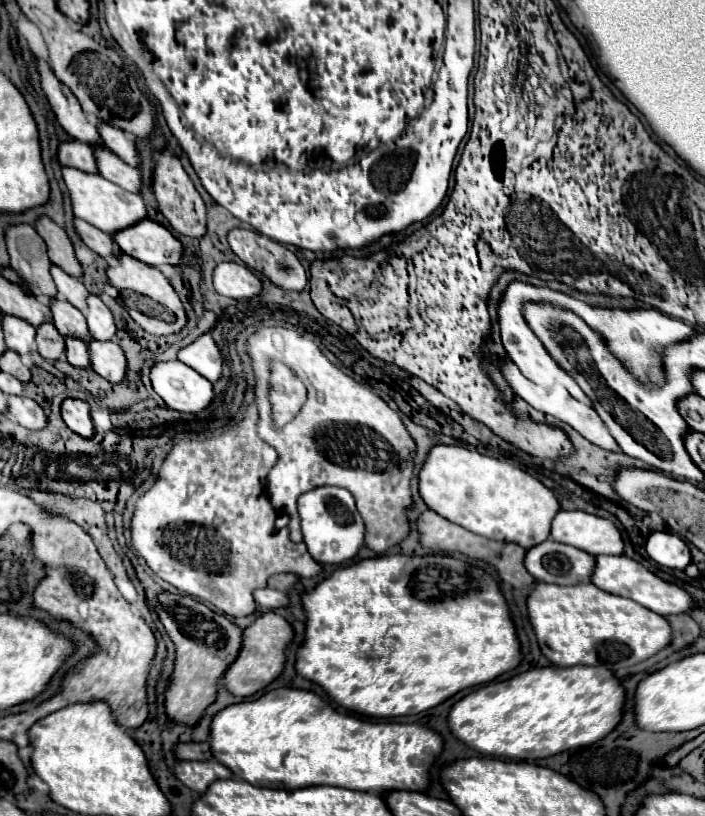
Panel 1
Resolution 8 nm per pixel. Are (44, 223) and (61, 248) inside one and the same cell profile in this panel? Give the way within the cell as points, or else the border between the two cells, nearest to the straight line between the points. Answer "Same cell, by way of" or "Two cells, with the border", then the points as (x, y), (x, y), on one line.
Same cell, by way of (55, 234)

